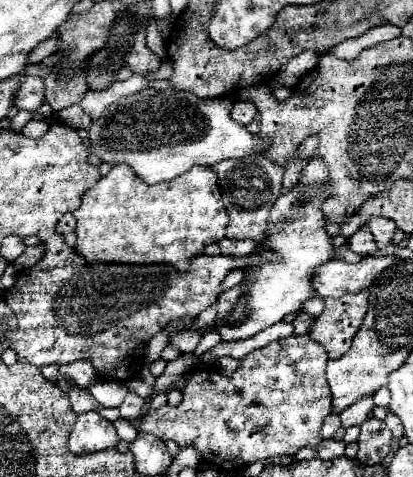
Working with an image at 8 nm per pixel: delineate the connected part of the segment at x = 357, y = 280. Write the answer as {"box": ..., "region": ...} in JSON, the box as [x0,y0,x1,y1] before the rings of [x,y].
{"box":[313,256,395,298],"region":[[[367,256],[357,264],[333,260],[317,268],[313,288],[321,298],[341,298],[347,292],[361,292],[371,286],[373,278],[391,266],[395,258]]]}

